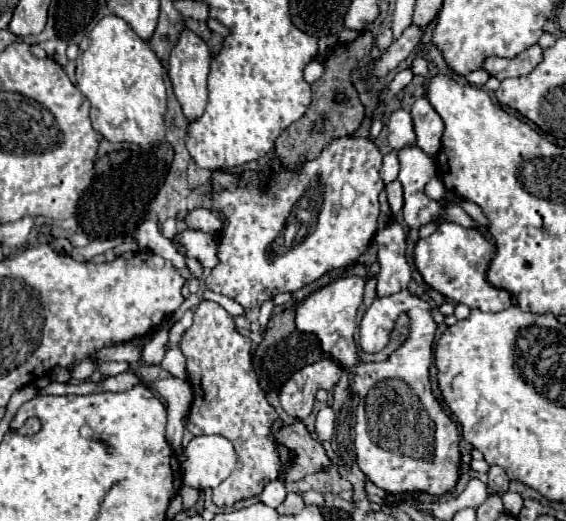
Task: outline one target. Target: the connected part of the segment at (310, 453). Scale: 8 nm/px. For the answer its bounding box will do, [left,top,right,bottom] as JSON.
[275,421,331,481]

